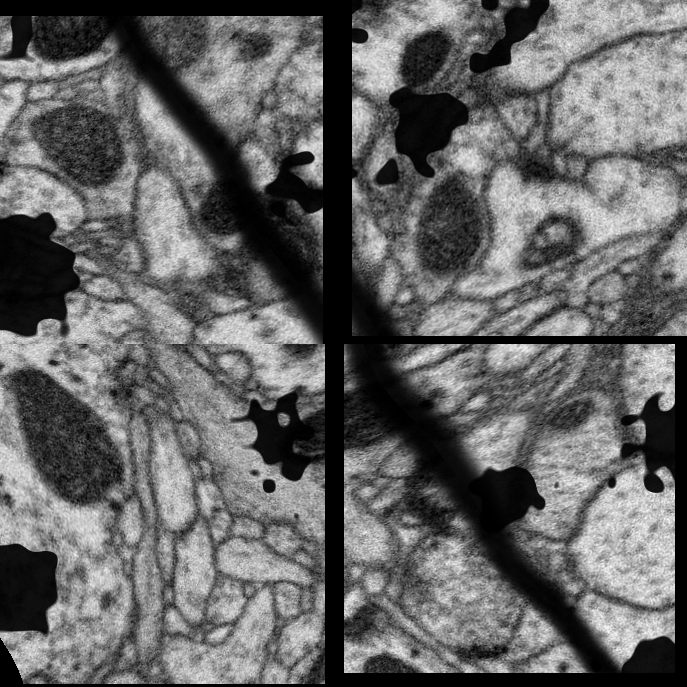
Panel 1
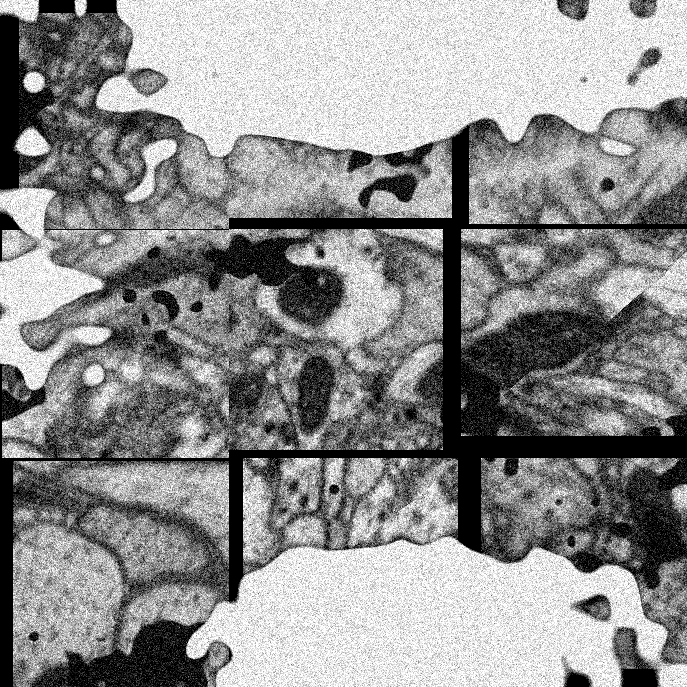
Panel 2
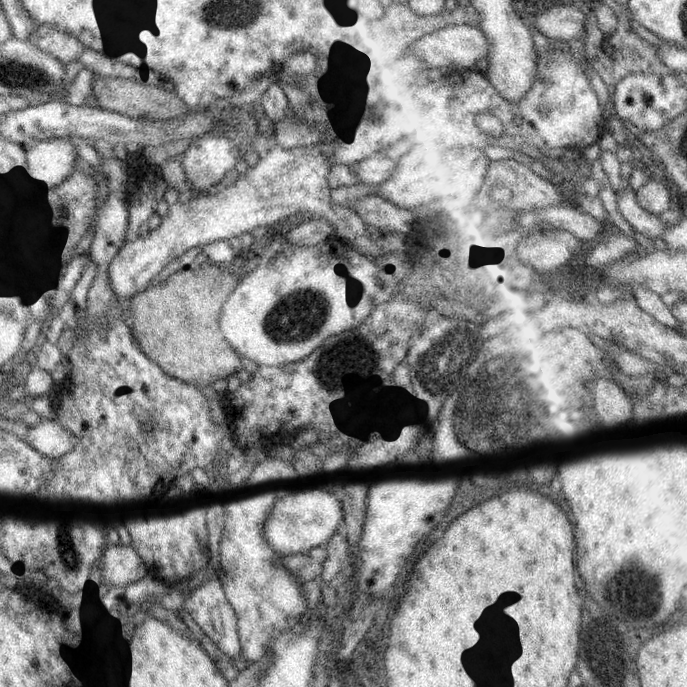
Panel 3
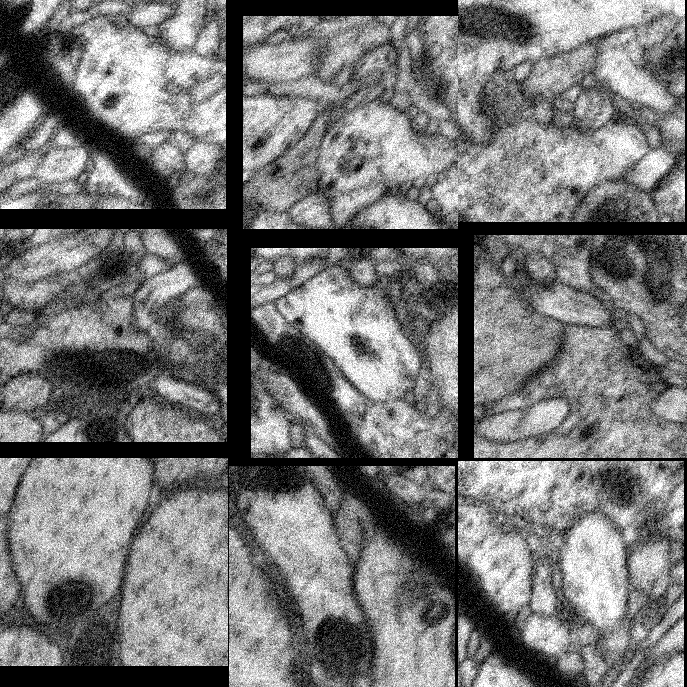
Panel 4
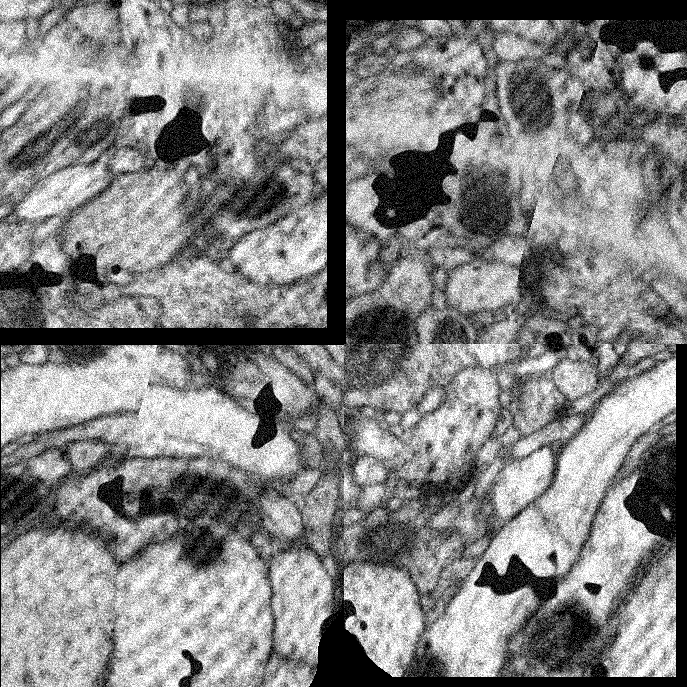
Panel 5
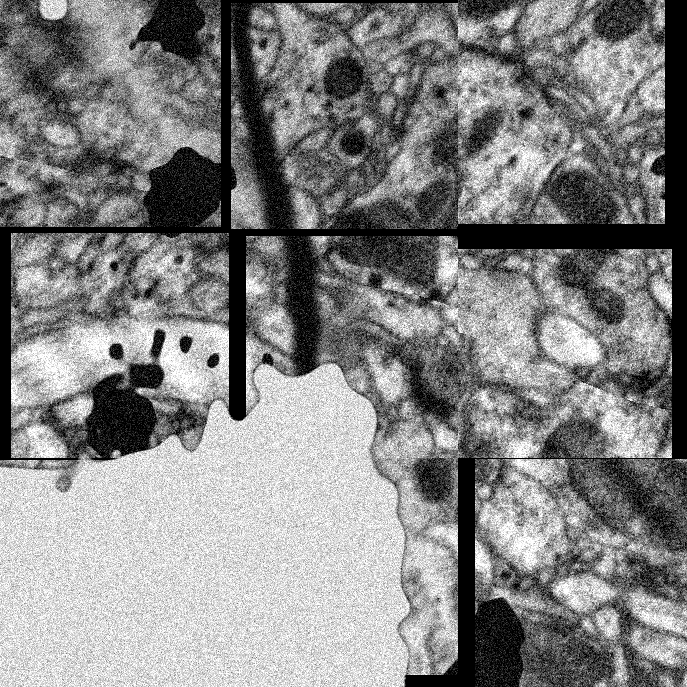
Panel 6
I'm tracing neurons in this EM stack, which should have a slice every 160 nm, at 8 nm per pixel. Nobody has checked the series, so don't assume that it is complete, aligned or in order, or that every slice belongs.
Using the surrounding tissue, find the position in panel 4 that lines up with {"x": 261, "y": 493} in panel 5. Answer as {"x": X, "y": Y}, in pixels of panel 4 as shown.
{"x": 72, "y": 356}

